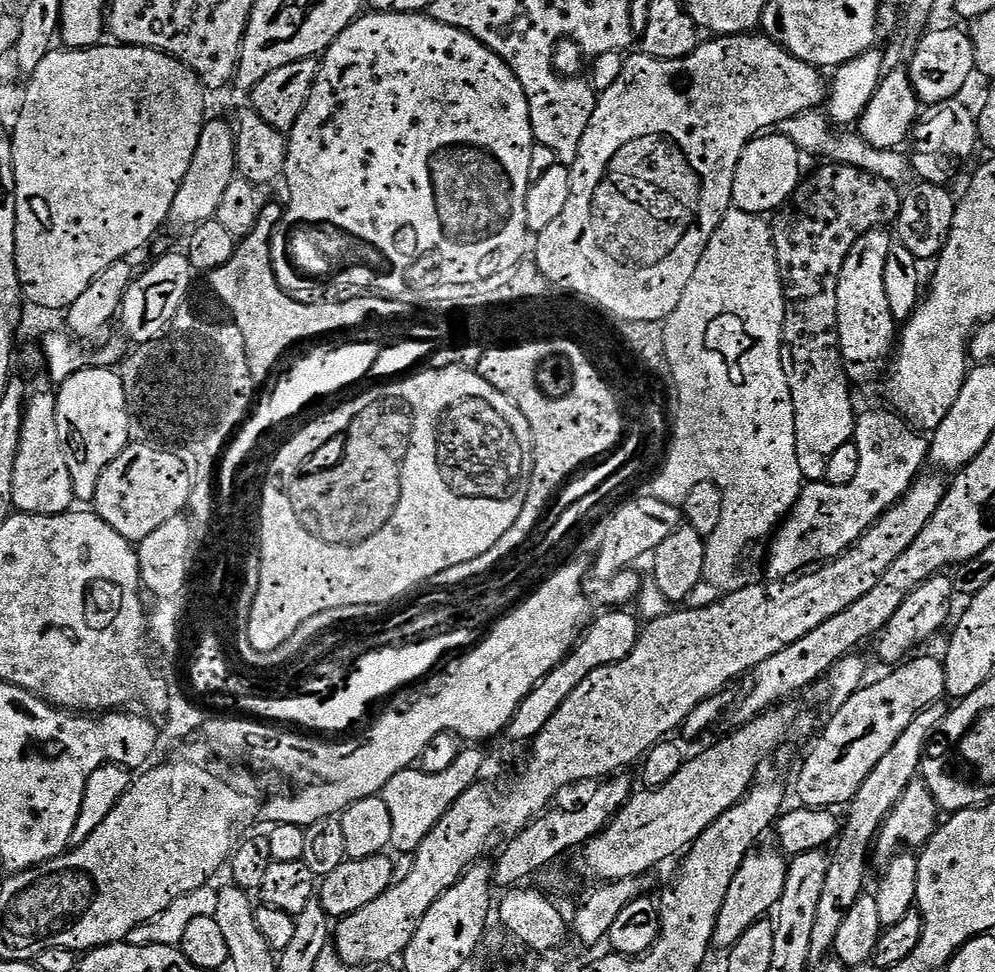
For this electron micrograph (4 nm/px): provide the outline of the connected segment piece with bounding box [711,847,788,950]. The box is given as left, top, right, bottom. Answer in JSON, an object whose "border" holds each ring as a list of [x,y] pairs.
{"border":[[[775,847],[753,850],[738,866],[738,874],[734,874],[734,882],[730,882],[730,890],[726,890],[726,898],[722,901],[722,910],[718,910],[718,922],[714,926],[711,947],[727,950],[733,948],[754,926],[754,922],[765,919],[780,903],[782,889],[786,887],[788,860],[783,852]]]}

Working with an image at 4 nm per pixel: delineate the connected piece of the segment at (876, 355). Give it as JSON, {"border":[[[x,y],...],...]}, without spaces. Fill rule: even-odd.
{"border":[[[871,228],[846,254],[842,274],[838,278],[838,342],[848,370],[849,381],[864,384],[880,371],[893,355],[898,340],[898,322],[890,314],[886,299],[886,254],[890,254],[894,240],[884,228]]]}

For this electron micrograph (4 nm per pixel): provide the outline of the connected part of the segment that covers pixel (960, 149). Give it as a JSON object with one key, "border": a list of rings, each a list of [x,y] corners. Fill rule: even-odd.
{"border":[[[956,97],[954,99],[946,99],[942,103],[933,105],[925,116],[917,123],[914,130],[914,146],[915,152],[918,154],[912,156],[910,166],[919,175],[917,176],[923,183],[928,184],[942,184],[947,185],[948,180],[952,179],[956,172],[961,168],[964,161],[966,161],[974,152],[975,146],[978,146],[977,135],[977,119],[975,113],[962,102],[963,99]]]}

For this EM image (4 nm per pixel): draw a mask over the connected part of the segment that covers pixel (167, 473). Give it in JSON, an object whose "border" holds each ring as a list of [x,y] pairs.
{"border":[[[129,443],[98,478],[94,511],[129,542],[145,540],[162,522],[189,507],[191,483],[172,450],[153,443]]]}

